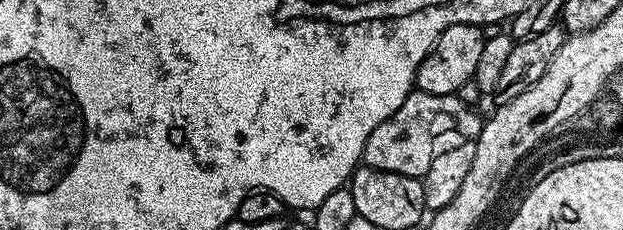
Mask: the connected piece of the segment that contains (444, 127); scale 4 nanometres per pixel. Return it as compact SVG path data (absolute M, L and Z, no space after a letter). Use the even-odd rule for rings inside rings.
M414 91L409 98L371 135L365 144L364 164L373 169L395 171L399 175L424 178L427 167L435 163L435 158L443 155L443 151L451 151L451 147L459 147L464 141L476 142L481 133L482 118L477 118L476 108L464 105L456 95L431 95Z

